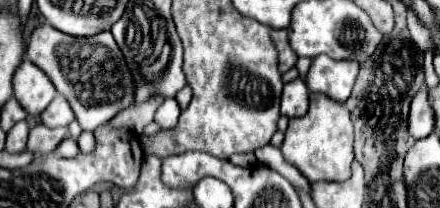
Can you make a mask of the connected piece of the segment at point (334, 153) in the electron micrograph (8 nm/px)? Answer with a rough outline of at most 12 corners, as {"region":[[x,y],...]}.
{"region":[[312,93],[280,151],[310,183],[346,181],[354,127]]}

